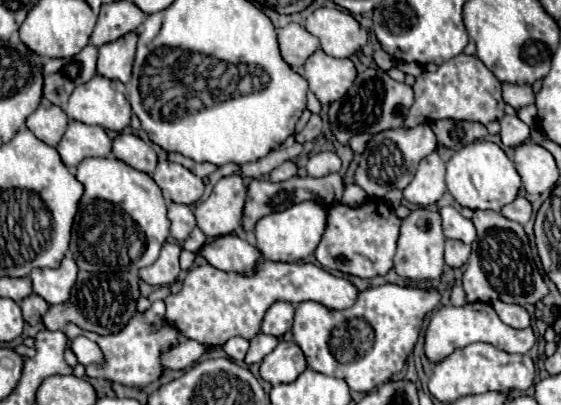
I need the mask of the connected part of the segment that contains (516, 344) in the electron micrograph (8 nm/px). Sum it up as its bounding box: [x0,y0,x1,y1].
[424,302,536,364]

